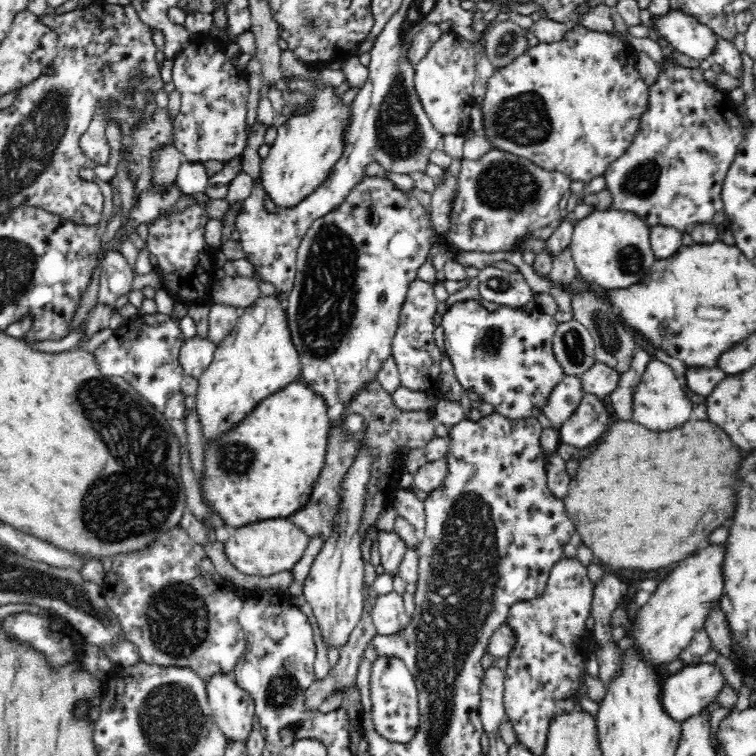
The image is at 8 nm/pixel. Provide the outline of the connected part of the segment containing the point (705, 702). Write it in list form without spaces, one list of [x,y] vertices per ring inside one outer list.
[[[712,662],[698,663],[686,666],[677,673],[666,677],[662,686],[662,703],[668,711],[668,715],[679,721],[684,721],[691,716],[700,714],[702,710],[709,707],[716,696],[729,686],[724,676],[724,670],[720,664]]]

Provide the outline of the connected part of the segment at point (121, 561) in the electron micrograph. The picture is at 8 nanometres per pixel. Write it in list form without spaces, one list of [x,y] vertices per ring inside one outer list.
[[[178,526],[166,534],[162,534],[158,538],[157,542],[154,542],[152,546],[142,550],[140,552],[134,552],[134,554],[118,554],[111,558],[107,563],[107,575],[105,576],[105,582],[101,585],[101,594],[110,609],[111,614],[118,619],[119,627],[123,635],[130,641],[134,641],[138,647],[138,654],[141,656],[141,660],[148,664],[158,665],[182,665],[182,667],[188,667],[194,669],[194,672],[198,673],[198,676],[202,677],[202,680],[208,681],[214,674],[228,674],[233,672],[236,664],[242,658],[245,651],[247,640],[245,639],[244,629],[240,625],[238,620],[239,613],[243,607],[243,601],[238,596],[237,588],[233,582],[230,582],[225,576],[218,573],[216,565],[208,558],[204,548],[198,544],[194,539],[190,538],[186,529],[182,526]]]

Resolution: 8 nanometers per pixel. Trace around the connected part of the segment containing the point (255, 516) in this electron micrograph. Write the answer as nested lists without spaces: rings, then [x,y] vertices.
[[[295,381],[262,400],[254,412],[250,412],[250,420],[246,420],[242,428],[234,428],[238,432],[230,432],[230,436],[224,434],[218,444],[204,448],[206,478],[201,492],[224,518],[226,525],[238,528],[270,517],[289,517],[310,502],[312,490],[326,464],[326,454],[329,454],[328,432],[333,421],[328,416],[328,408],[320,393],[305,382]]]

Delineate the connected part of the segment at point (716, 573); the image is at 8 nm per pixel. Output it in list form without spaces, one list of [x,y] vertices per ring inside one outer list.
[[[706,544],[702,550],[696,550],[692,555],[678,562],[678,566],[672,569],[665,579],[651,595],[646,603],[643,603],[638,618],[632,624],[632,639],[642,647],[644,657],[648,657],[656,666],[664,667],[676,660],[677,654],[690,644],[697,632],[704,629],[706,618],[710,610],[720,607],[720,600],[724,596],[724,560],[726,559],[726,544]]]

